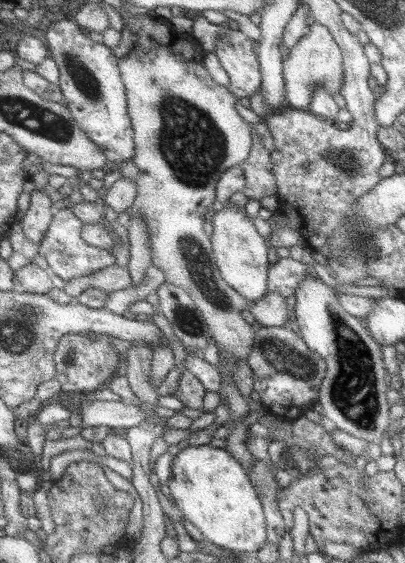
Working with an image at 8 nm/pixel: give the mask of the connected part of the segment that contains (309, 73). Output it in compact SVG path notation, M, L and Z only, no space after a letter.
M314 23L309 26L308 33L300 42L288 51L282 58L282 76L286 85L286 108L308 111L311 94L316 87L324 87L332 96L342 91L344 68L342 67L342 52L333 40L328 28Z

